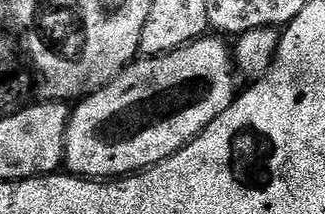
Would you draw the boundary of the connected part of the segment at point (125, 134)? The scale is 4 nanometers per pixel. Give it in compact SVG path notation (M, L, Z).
M206 35L173 53L164 53L162 57L134 60L115 80L107 83L107 87L76 102L69 114L64 168L75 177L120 179L150 169L178 153L183 146L190 145L212 121L227 111L227 107L231 107L239 93L230 46L220 40L224 41L220 36Z

